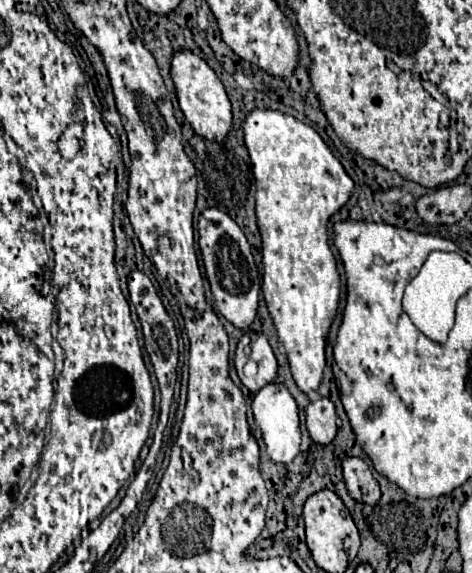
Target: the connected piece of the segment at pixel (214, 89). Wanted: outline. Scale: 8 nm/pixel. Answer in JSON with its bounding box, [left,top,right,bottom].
[170,50,232,142]

